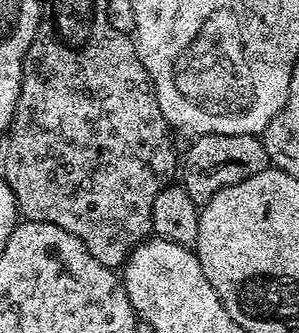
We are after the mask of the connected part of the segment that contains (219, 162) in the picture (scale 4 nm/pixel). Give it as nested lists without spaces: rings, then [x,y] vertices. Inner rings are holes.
[[[200,135],[190,141],[187,152],[181,155],[181,185],[197,205],[208,203],[221,189],[237,185],[269,166],[265,145],[258,135]]]

